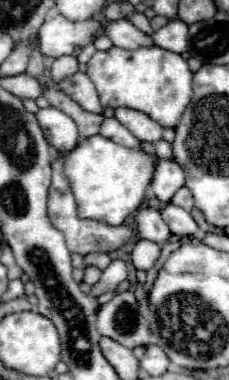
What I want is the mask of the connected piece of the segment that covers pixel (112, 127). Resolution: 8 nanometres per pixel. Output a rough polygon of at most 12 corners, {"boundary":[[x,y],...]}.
{"boundary":[[104,118],[100,134],[130,148],[142,148],[116,118]]}

